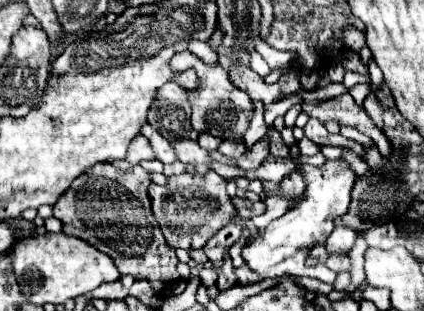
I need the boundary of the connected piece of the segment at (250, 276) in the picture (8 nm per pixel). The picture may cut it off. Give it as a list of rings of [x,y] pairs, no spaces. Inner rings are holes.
[[[242,265],[242,267],[234,269],[234,273],[236,273],[236,277],[238,277],[238,283],[240,283],[240,285],[252,285],[252,283],[258,283],[258,281],[262,279],[256,271],[248,269],[248,265]]]

